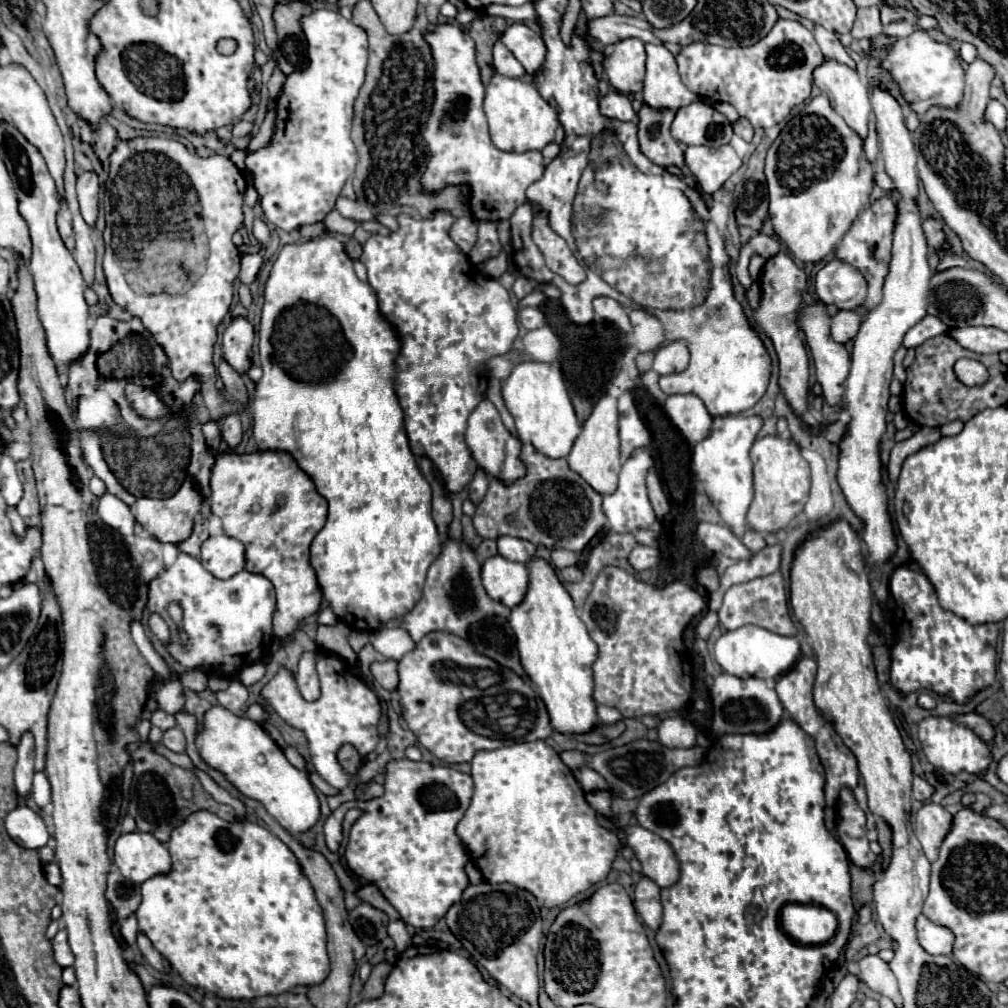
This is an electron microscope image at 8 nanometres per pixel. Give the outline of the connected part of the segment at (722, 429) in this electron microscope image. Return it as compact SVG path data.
M759 415L715 417L711 433L703 441L699 441L693 451L693 471L703 483L709 501L737 537L745 533L745 525L747 525L745 517L753 501L753 473L751 473L753 465L749 459L749 449L757 439L761 427L763 427L763 419Z

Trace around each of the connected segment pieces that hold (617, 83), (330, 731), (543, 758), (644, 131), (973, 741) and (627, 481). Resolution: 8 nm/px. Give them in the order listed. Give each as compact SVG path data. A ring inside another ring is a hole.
M629 37L605 45L603 69L609 83L619 93L635 93L643 89L645 77L645 45L641 39Z
M317 653L317 673L321 681L321 697L313 703L307 703L299 691L293 675L287 669L281 669L261 691L263 699L271 709L275 709L289 725L301 729L309 739L309 753L315 771L335 789L343 789L349 779L343 775L337 763L337 747L351 743L355 747L365 747L365 753L371 753L377 747L379 733L377 723L381 715L381 703L377 695L351 671L349 663L333 653Z
M521 741L521 743L513 743L513 745L507 745L507 747L501 747L501 749L493 749L493 751L477 751L473 761L471 761L471 777L473 777L473 783L475 783L475 791L473 791L473 799L471 799L471 805L469 805L467 813L463 815L463 819L457 825L457 837L461 839L461 845L471 853L473 863L481 869L487 883L491 883L491 885L511 883L519 889L525 889L525 891L533 893L537 897L537 901L543 903L543 907L553 909L553 907L565 905L577 893L589 891L595 883L603 881L609 875L611 863L621 849L619 835L597 823L597 811L585 801L585 791L581 789L581 785L573 777L571 769L561 761L561 757L555 753L555 749L549 747L545 741Z
M641 103L641 109L637 113L637 139L641 153L661 167L685 165L683 149L669 133L673 117L673 109L655 109L647 103Z
M927 717L919 723L919 741L921 749L931 765L935 765L941 771L947 771L951 775L957 775L959 771L967 773L981 773L985 771L993 757L989 751L989 745L983 743L971 729L955 725L949 717Z
M643 447L635 449L631 453L631 457L621 467L617 491L613 495L603 497L603 513L617 533L635 533L639 529L649 529L651 523L655 521L655 513L653 513L651 503L647 499L647 487L645 487L645 477L651 467L653 467L651 453Z

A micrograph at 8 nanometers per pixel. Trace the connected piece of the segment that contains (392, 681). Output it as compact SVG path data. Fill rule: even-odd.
M385 661L385 663L373 663L373 677L381 687L395 691L399 679L397 679L397 663L395 661Z

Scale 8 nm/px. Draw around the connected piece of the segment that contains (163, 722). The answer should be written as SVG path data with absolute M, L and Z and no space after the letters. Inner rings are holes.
M161 709L153 711L151 723L153 723L153 725L157 725L161 731L167 731L167 729L171 729L171 727L175 727L175 725L177 725L175 717L173 717L173 715L169 715L169 713L165 713L165 711L161 711Z

